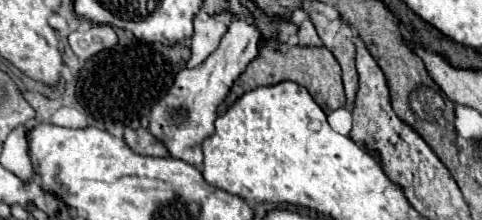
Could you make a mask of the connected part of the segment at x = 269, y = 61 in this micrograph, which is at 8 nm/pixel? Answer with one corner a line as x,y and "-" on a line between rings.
268,40
264,44
264,48
260,50
260,56
252,60
252,64
248,64
248,68
244,70
244,74
236,80
236,84
232,86
226,102
220,106
220,114
232,104
236,102
242,94
258,88
258,86
272,86
278,82
296,82
300,86
304,86
310,96
314,98
314,102
328,114
336,108
342,108
346,104
346,94
344,94
344,86
342,86
342,72
340,72
340,64
338,60
332,56
330,50
326,48
304,48
304,46
290,46
290,44
278,44

